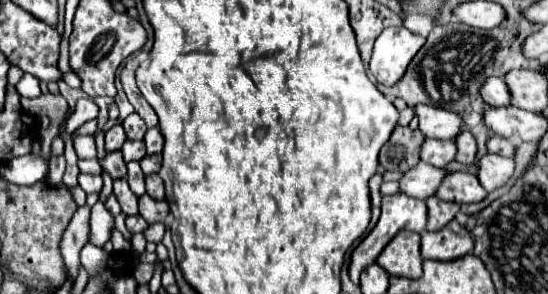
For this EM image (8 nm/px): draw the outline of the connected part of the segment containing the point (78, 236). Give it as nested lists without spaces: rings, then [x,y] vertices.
[[[85,204],[85,206],[79,206],[63,234],[63,240],[61,240],[61,254],[63,254],[63,260],[67,264],[67,270],[69,270],[69,278],[75,278],[77,276],[77,270],[79,270],[79,252],[81,248],[89,242],[89,212],[91,208]]]

